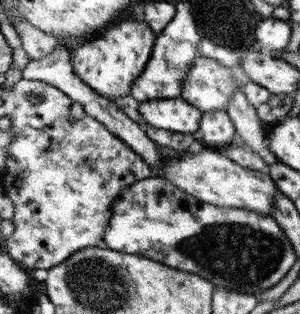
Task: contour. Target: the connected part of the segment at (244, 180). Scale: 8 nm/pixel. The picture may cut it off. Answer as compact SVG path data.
M206 146L200 154L186 154L184 158L170 158L165 160L164 174L176 188L184 188L184 192L204 200L205 204L216 204L220 208L251 209L256 213L270 216L278 190L267 171L256 171L242 168L230 157L226 157L220 147Z

